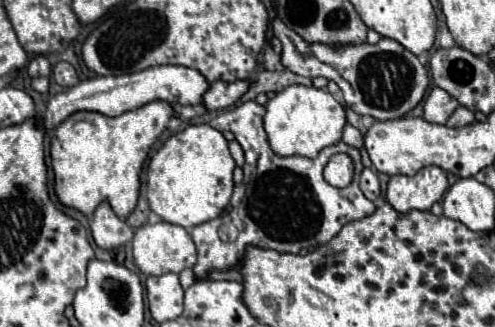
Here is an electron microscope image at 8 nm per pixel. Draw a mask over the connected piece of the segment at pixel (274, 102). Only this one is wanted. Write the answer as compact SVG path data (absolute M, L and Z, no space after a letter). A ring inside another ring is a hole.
M295 84L287 86L285 90L277 92L273 98L267 100L263 126L269 146L277 156L315 158L325 146L341 140L341 132L345 126L345 110L327 90Z

